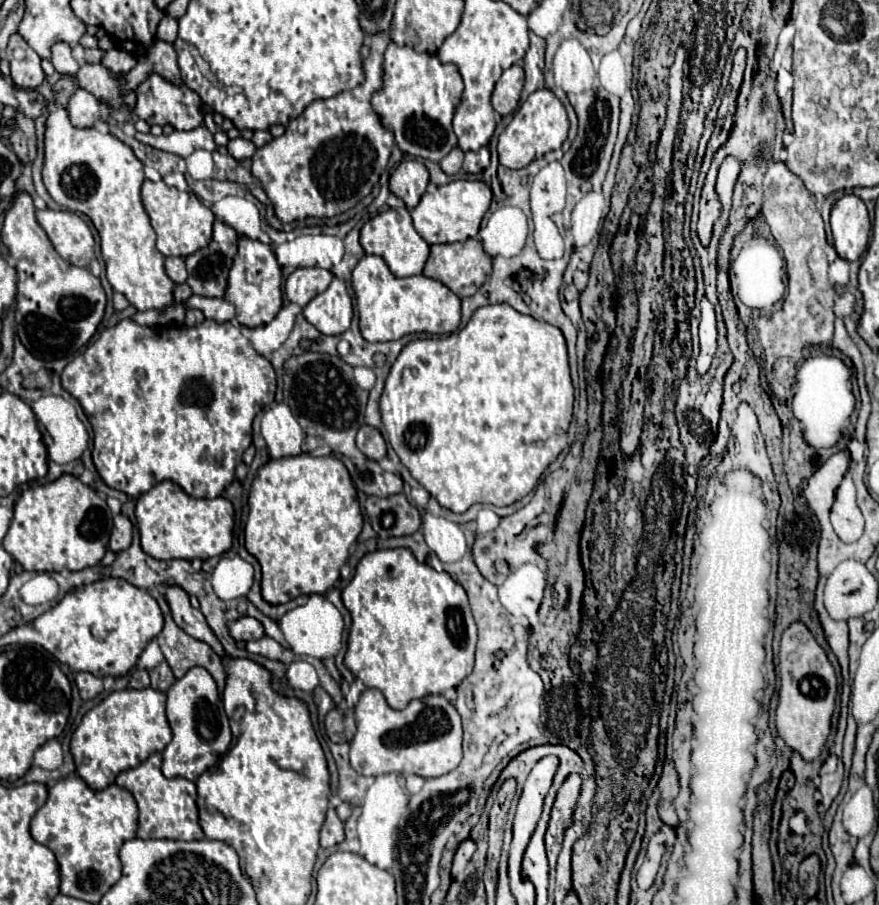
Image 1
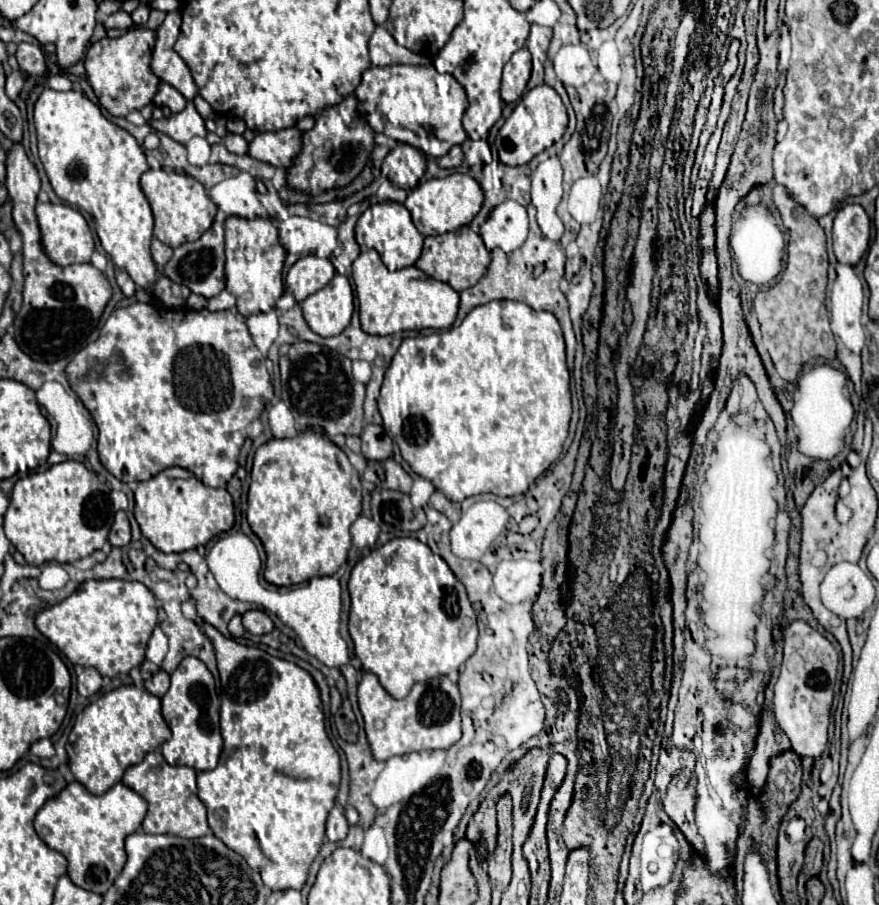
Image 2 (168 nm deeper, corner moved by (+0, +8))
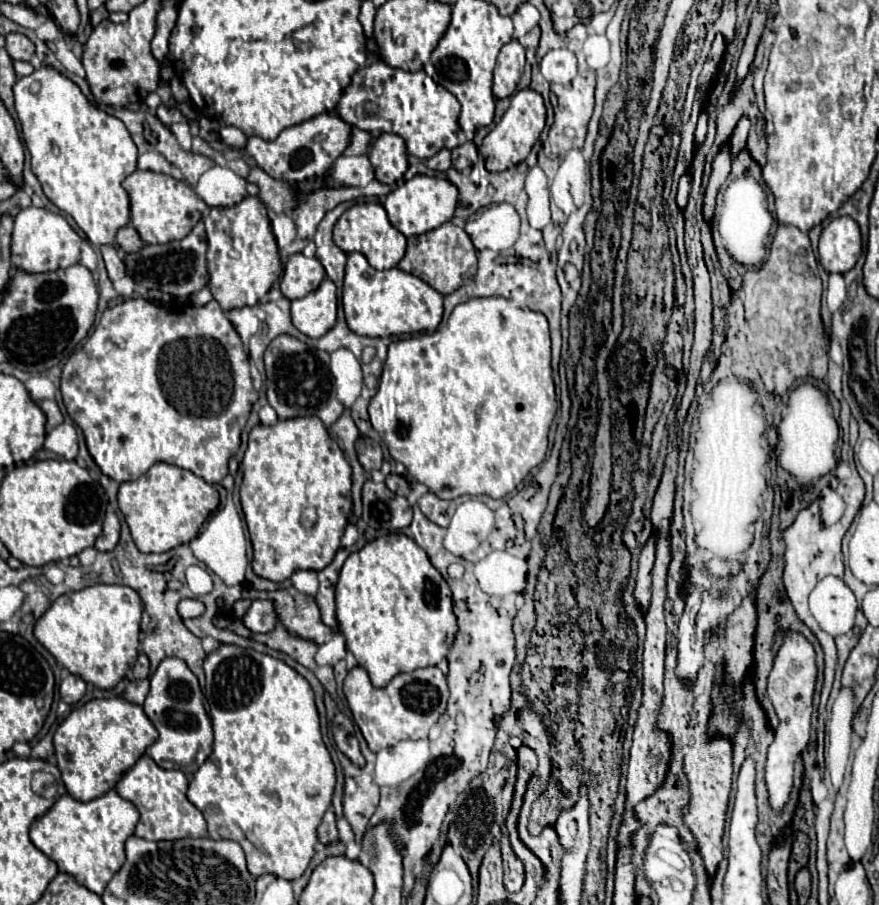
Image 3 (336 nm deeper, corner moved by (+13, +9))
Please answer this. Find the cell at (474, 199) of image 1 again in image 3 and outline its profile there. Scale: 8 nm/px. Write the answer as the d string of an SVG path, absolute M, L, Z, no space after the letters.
M414 176L396 190L392 190L386 200L384 200L384 210L388 214L390 224L402 232L404 236L414 236L414 234L424 234L430 232L444 222L452 220L454 210L458 202L458 190L454 184L450 184L446 178L434 178L434 176Z

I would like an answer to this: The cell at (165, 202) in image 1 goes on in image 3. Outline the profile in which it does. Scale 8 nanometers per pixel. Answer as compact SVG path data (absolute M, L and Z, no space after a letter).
M136 170L122 182L122 186L130 196L130 224L146 244L166 244L172 240L182 240L210 210L188 184L166 174Z

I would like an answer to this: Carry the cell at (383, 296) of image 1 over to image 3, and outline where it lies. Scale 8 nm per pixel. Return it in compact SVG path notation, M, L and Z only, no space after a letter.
M354 252L348 254L342 288L342 308L350 330L362 336L388 338L394 334L434 332L442 320L442 294L430 288L420 278L398 268L378 272L362 254Z

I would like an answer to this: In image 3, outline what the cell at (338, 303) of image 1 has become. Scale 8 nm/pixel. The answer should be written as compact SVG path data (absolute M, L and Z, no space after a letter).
M324 278L314 292L292 300L292 324L308 338L320 338L336 324L336 302L334 282Z

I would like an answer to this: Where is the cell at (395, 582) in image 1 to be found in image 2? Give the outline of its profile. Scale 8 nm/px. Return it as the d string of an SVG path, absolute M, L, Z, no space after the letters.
M391 539L385 545L371 549L353 567L349 593L349 635L353 639L355 657L361 661L363 671L377 675L385 691L395 699L403 699L415 683L425 683L433 677L459 671L459 667L475 653L477 619L465 587L459 579L455 579L447 563L419 539Z

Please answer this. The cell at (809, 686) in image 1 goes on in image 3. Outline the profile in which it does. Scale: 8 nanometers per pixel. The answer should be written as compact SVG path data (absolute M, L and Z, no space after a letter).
M788 632L782 648L776 654L774 668L768 676L768 694L780 718L780 726L774 732L774 742L768 746L764 780L768 788L768 804L774 812L782 812L784 804L790 798L792 790L792 772L796 756L810 742L810 714L812 714L812 696L816 684L816 656L812 644L798 632Z

